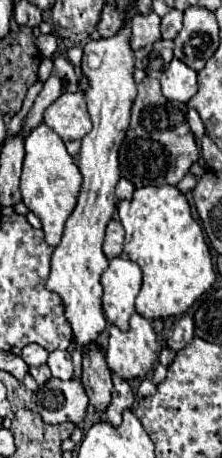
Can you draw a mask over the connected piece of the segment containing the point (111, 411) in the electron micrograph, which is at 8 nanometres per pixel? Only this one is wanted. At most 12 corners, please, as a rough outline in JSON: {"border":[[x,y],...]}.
{"border":[[113,373],[111,403],[105,411],[119,425],[123,409],[133,405],[133,391]]}

